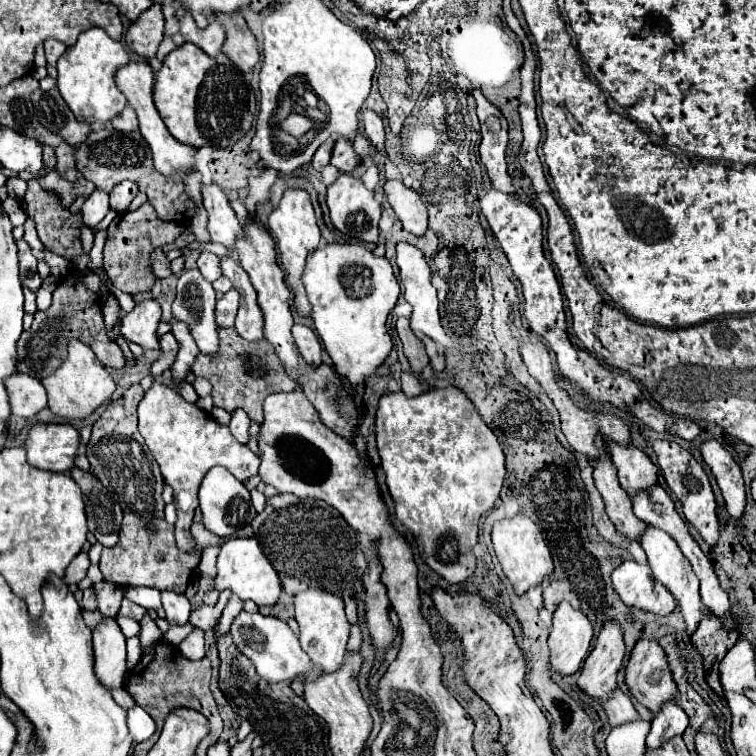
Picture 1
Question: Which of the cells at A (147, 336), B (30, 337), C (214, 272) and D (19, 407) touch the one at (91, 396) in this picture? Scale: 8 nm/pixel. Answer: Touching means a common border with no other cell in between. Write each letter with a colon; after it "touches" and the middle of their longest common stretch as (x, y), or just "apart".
A: apart
B: touches (67, 354)
C: apart
D: touches (46, 393)

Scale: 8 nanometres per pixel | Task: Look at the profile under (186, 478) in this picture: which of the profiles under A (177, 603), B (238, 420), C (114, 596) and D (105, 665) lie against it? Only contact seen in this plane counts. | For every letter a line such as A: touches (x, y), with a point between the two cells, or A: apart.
A: apart
B: touches (234, 437)
C: apart
D: apart

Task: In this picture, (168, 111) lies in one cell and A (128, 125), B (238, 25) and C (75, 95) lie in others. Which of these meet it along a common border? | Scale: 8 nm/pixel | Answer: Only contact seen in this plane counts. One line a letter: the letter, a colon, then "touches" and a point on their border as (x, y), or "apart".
A: apart
B: touches (234, 63)
C: apart

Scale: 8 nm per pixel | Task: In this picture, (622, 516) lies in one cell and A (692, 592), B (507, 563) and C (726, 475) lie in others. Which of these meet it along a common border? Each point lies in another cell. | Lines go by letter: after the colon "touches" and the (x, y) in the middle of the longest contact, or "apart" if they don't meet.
A: touches (641, 533)
B: apart
C: apart

